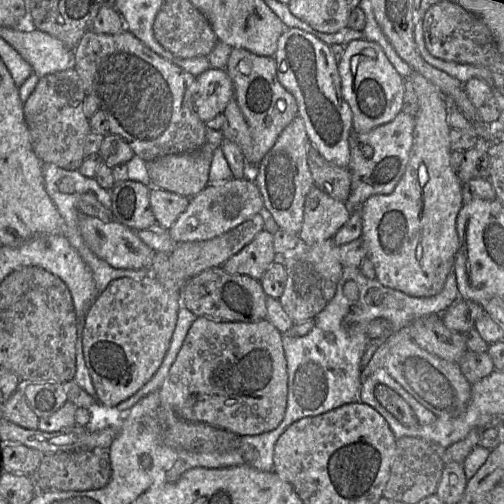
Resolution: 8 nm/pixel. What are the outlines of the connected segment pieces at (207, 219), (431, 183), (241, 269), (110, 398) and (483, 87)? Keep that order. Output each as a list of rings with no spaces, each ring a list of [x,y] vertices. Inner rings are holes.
[[[251,176],[232,178],[218,185],[207,185],[199,194],[190,198],[187,209],[177,218],[175,223],[167,230],[167,234],[175,243],[206,241],[218,237],[252,216],[264,211],[264,203],[259,188]]]
[[[418,72],[404,79],[412,82],[418,99],[410,158],[392,193],[372,195],[360,206],[360,237],[382,285],[409,296],[430,297],[443,289],[459,248],[456,220],[464,203],[462,183],[450,164],[448,111],[453,106]]]
[[[264,229],[221,267],[229,274],[247,275],[260,281],[266,270],[278,259],[274,250],[274,234]]]
[[[149,275],[143,279],[118,278],[113,280],[92,302],[85,318],[83,354],[98,402],[116,407],[134,395],[158,371],[170,347],[182,306],[180,293],[165,288]]]
[[[471,78],[464,83],[464,89],[477,111],[481,123],[497,124],[501,110],[495,102],[489,85],[480,78]]]

